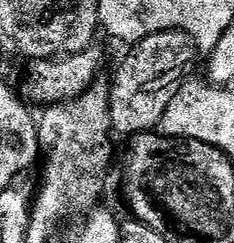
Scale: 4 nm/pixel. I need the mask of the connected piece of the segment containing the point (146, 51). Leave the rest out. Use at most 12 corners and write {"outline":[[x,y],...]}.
{"outline":[[167,29],[135,42],[110,81],[117,134],[159,126],[198,48]]}

